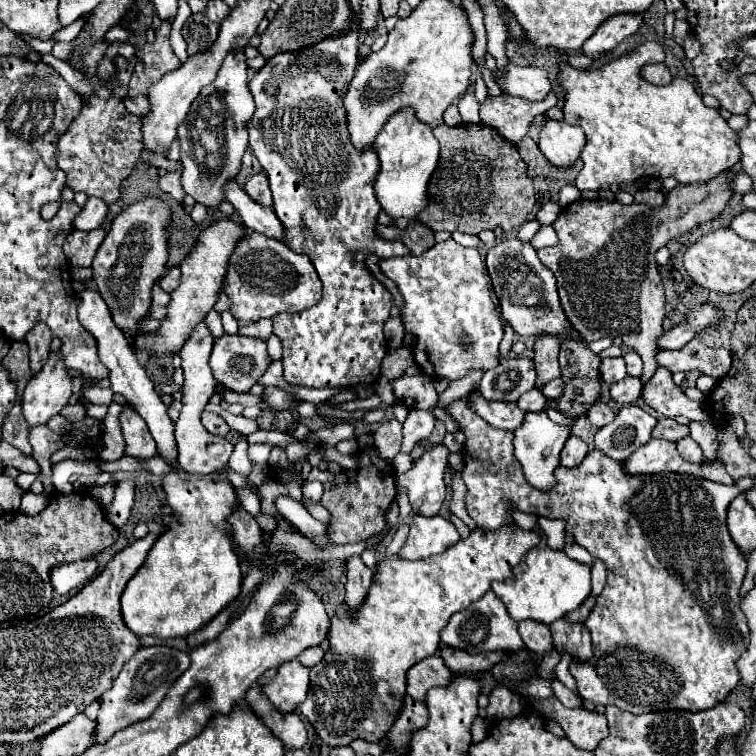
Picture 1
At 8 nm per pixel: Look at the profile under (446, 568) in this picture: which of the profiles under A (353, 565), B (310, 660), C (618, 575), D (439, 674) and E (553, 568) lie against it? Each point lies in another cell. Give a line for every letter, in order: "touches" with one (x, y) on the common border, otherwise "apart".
A: touches (360, 604)
B: touches (321, 659)
C: touches (493, 529)
D: touches (412, 666)
E: touches (515, 565)

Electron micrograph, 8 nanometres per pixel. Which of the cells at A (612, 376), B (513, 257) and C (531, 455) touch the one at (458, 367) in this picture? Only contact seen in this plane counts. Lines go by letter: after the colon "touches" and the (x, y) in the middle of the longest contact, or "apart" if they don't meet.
A: apart
B: touches (493, 294)
C: apart

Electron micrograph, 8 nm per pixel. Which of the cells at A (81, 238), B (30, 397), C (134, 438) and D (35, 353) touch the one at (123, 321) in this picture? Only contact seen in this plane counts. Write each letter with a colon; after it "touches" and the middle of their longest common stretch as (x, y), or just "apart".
A: touches (98, 248)
B: apart
C: apart
D: apart

